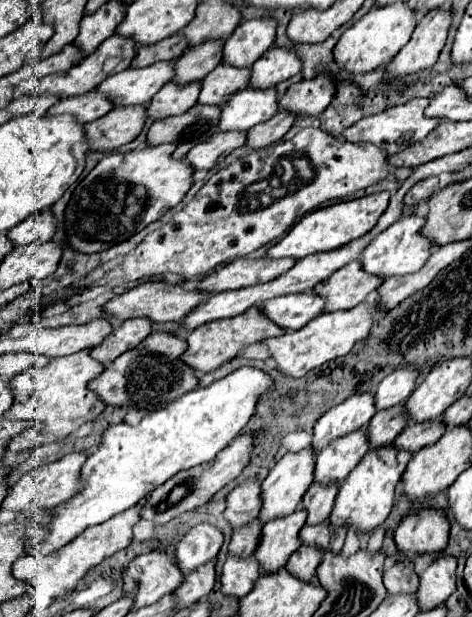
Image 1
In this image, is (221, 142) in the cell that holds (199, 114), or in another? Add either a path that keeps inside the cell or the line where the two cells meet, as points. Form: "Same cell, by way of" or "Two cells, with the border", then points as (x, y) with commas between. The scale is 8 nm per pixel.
Two cells, with the border (185, 160), (190, 149), (193, 149), (198, 143), (207, 141), (210, 137), (214, 136), (214, 133), (219, 132)

